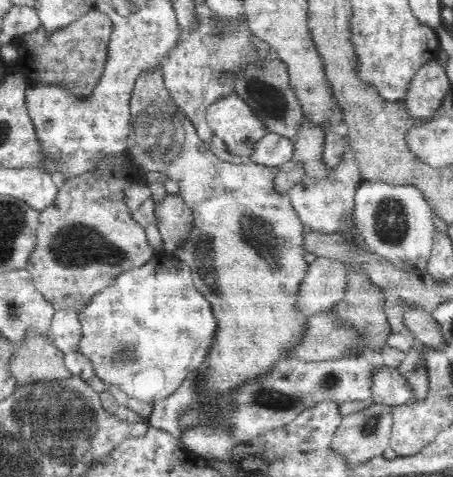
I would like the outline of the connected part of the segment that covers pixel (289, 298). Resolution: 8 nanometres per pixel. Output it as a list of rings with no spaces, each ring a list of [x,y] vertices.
[[[161,69],[145,70],[139,75],[133,94],[130,100],[130,120],[128,146],[126,152],[131,156],[131,160],[140,166],[145,172],[159,171],[165,173],[167,178],[175,180],[180,187],[178,192],[184,198],[185,204],[193,211],[193,228],[189,236],[189,241],[175,254],[178,260],[181,260],[186,266],[189,266],[193,276],[193,283],[197,290],[205,296],[205,299],[211,303],[213,315],[216,316],[217,326],[216,333],[214,334],[212,345],[208,348],[205,360],[202,366],[197,368],[194,373],[190,373],[189,379],[197,379],[196,386],[202,390],[202,394],[206,398],[219,398],[219,396],[227,396],[231,394],[231,390],[235,390],[237,386],[245,385],[258,377],[269,375],[273,371],[277,362],[289,359],[289,350],[293,350],[305,336],[307,330],[307,316],[303,315],[298,310],[298,293],[301,282],[306,278],[310,264],[305,262],[306,249],[304,246],[304,232],[302,222],[293,208],[291,199],[287,194],[279,194],[276,191],[275,176],[278,174],[278,167],[265,166],[264,164],[257,164],[255,162],[246,161],[239,164],[233,164],[229,161],[223,162],[217,158],[213,151],[209,148],[206,142],[201,140],[193,123],[185,116],[185,113],[175,105],[169,89],[165,86],[165,77]]]

